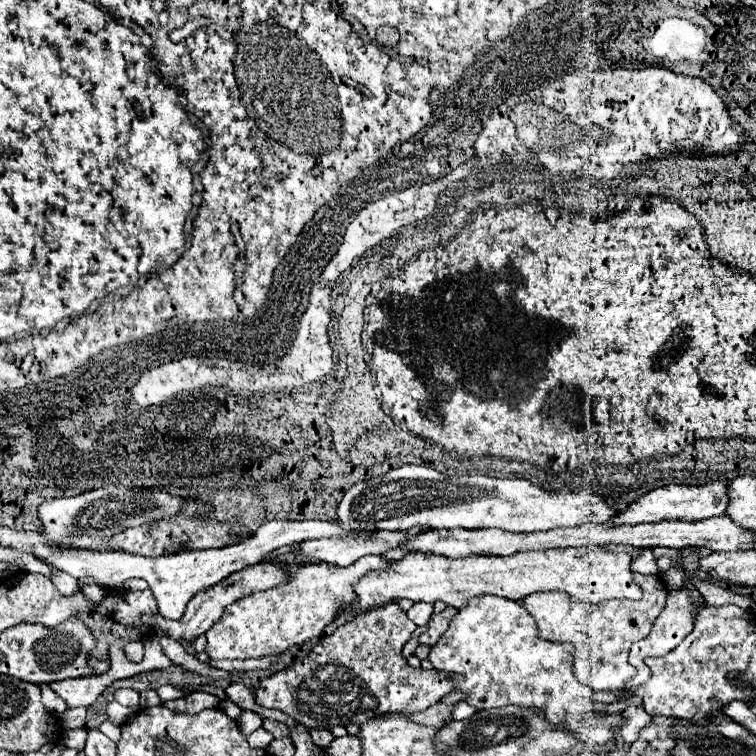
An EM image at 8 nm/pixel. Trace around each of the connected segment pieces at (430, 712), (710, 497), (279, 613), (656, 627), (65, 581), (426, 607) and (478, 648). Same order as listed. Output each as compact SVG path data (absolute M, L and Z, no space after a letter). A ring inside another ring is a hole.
M434 703L432 707L420 711L420 713L406 713L404 717L408 717L410 721L418 723L418 725L426 725L426 727L444 727L452 721L452 707L444 705L444 703Z
M716 479L710 481L706 485L666 485L660 489L654 489L650 493L646 493L644 497L640 497L640 501L628 505L628 511L622 511L622 515L616 515L616 519L612 519L612 523L608 525L638 525L638 523L656 523L656 521L664 521L664 519L684 519L684 521L698 521L698 519L708 519L708 517L716 517L716 515L724 515L726 507L728 507L728 489L730 481L724 479Z
M384 555L360 557L350 567L338 567L328 563L308 563L298 571L290 571L290 583L268 591L252 593L250 597L232 603L220 621L208 629L206 653L213 660L260 659L268 655L280 655L288 647L320 637L324 627L334 621L336 607L348 605L354 599L354 585L370 569L388 567Z
M680 587L680 589L668 593L668 603L666 603L664 611L660 613L660 617L654 621L650 635L648 635L646 639L642 639L642 641L636 641L636 643L632 645L632 649L630 649L630 665L636 667L636 677L634 677L634 679L630 681L630 685L628 685L630 691L634 691L640 683L646 683L646 679L648 679L648 675L650 675L650 671L648 671L648 667L646 667L646 663L644 663L644 657L662 657L664 653L672 651L672 649L694 629L696 611L700 611L700 609L704 609L704 607L706 607L704 603L694 603L694 601L690 599L690 591L688 591L686 587Z
M55 569L51 581L62 594L74 594L80 590L78 580L59 569Z
M414 603L414 607L408 611L408 617L416 623L416 625L426 625L432 617L432 605L430 603Z
M482 595L468 599L468 605L456 611L446 633L432 645L428 659L434 669L448 673L456 681L456 691L466 693L464 701L474 709L504 705L536 709L546 721L570 731L576 739L588 745L606 745L616 737L614 727L622 725L624 717L622 713L594 715L594 691L574 677L572 655L574 647L570 643L540 639L534 619L520 603ZM594 717L598 727L586 727Z

